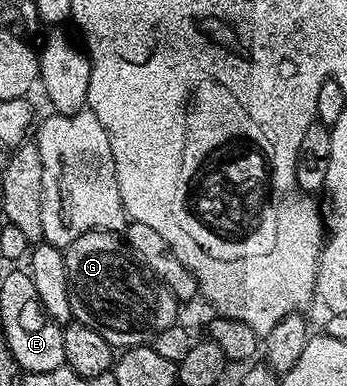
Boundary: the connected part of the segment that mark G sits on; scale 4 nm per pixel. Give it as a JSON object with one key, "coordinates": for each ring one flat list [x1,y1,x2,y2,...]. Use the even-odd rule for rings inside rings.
{"coordinates":[[90,230,65,247,65,268,69,280,69,304,74,321,93,328,112,348,148,345,156,336,177,322,180,303,162,281,156,280,133,257,126,241,113,230]]}

